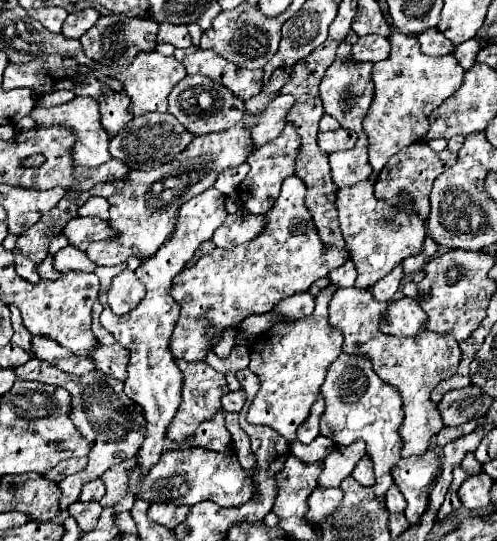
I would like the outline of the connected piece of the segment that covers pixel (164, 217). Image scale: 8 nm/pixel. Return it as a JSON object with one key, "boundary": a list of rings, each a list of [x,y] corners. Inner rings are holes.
{"boundary":[[[245,122],[205,136],[195,136],[193,142],[175,156],[175,160],[153,168],[153,170],[131,170],[121,180],[111,180],[115,186],[113,196],[109,196],[111,218],[109,224],[119,232],[117,238],[105,242],[93,242],[87,248],[87,256],[97,266],[117,266],[125,262],[131,254],[139,254],[143,258],[153,256],[161,244],[171,236],[177,220],[177,212],[185,200],[197,196],[205,188],[211,188],[217,176],[227,170],[243,164],[247,156],[253,152],[249,148],[249,132],[245,132]]]}

